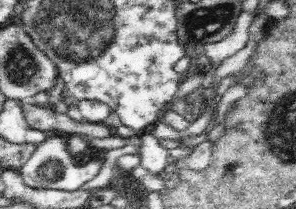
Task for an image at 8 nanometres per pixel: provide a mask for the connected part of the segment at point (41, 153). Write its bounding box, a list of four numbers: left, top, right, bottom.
[19,133,101,190]

